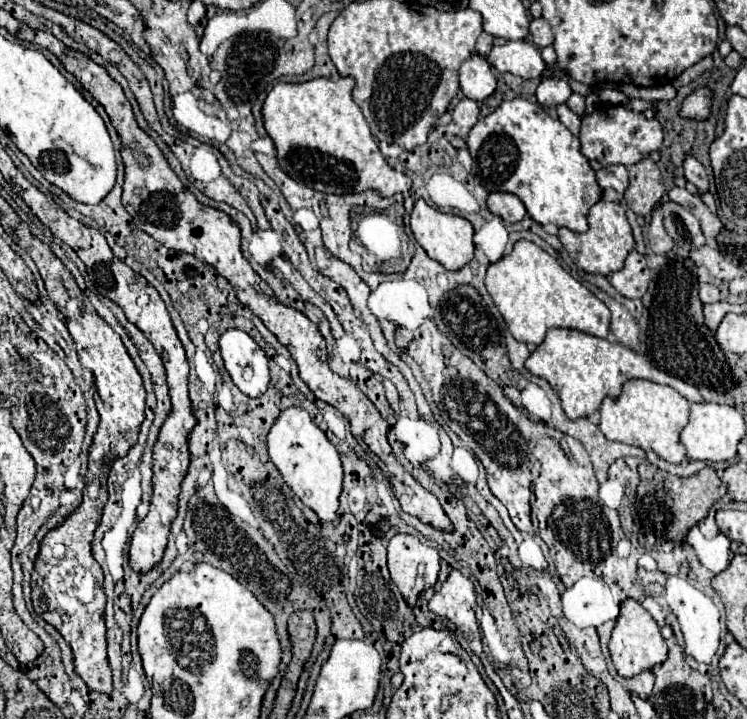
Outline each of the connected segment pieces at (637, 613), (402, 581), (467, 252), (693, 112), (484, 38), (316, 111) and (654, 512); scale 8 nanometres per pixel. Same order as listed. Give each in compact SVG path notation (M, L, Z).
M632 598L622 602L622 606L620 606L620 616L616 620L608 648L612 654L614 668L622 678L632 678L632 676L640 674L642 670L652 670L656 664L662 664L666 660L666 652L668 652L666 642L660 634L660 626L642 608L642 604L632 600Z
M394 534L388 544L388 570L404 600L414 606L420 592L438 580L440 554L416 536Z
M420 198L414 204L414 210L410 214L410 226L412 226L412 234L414 234L416 242L426 250L426 254L432 260L440 262L446 270L458 272L458 270L462 270L474 258L474 242L472 242L474 230L472 230L472 224L468 220L464 220L462 216L438 212L438 210L430 208Z
M696 88L688 94L680 106L680 118L684 120L708 120L712 116L714 92L710 88Z
M482 32L480 38L478 38L478 42L476 42L476 52L482 54L482 56L486 56L492 50L492 46L494 46L494 38L490 34Z
M314 78L302 84L276 84L262 106L264 128L274 140L280 168L296 182L324 194L376 190L382 198L404 194L412 180L388 166L370 126L352 100L352 78Z
M642 462L638 466L640 472L640 486L636 492L636 510L642 522L642 530L654 532L658 540L672 540L680 542L688 536L690 528L694 528L700 520L704 520L712 508L712 504L726 496L726 486L718 478L716 470L706 466L698 474L690 478L672 476L668 472L658 470L650 462Z

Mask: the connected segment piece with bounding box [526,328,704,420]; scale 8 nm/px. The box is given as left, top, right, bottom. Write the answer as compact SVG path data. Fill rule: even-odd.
M552 328L544 342L530 354L526 360L526 370L544 378L554 392L558 394L562 408L570 420L578 420L584 416L590 416L596 412L606 396L618 398L622 394L622 386L628 380L650 380L658 384L672 386L678 390L688 402L704 402L696 386L682 382L680 378L674 378L656 366L652 366L644 356L636 354L634 350L622 346L622 344L610 344L604 338L596 338L590 334L584 334L580 330L568 330L568 328Z

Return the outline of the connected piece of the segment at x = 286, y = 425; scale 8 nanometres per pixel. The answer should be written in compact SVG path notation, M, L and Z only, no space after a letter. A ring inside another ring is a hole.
M292 406L278 414L268 434L268 456L294 494L312 508L322 522L336 520L338 498L342 494L342 462L336 446L312 422L304 408Z

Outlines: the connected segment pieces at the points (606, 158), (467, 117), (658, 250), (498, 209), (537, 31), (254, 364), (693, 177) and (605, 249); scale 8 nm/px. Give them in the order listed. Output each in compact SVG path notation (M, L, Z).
M600 104L594 110L594 114L582 116L582 128L578 138L582 144L582 154L586 158L598 160L602 166L608 166L608 164L632 166L648 158L652 152L656 152L662 146L662 126L656 118L648 120L644 118L644 114L636 114L622 106Z
M462 98L454 108L452 122L446 126L446 130L454 136L466 138L466 134L472 130L476 122L478 122L478 104L470 98Z
M658 206L652 214L652 222L650 222L650 228L648 228L648 240L650 240L650 246L652 246L654 254L666 254L674 246L672 238L668 236L668 232L664 228L662 206Z
M492 192L488 196L488 210L494 216L500 216L504 222L520 222L526 216L524 204L508 192Z
M536 18L536 20L530 22L530 34L532 34L532 42L534 42L538 48L550 46L550 44L554 42L550 24L548 24L544 18Z
M226 330L220 336L220 354L232 382L246 396L266 392L270 374L264 350L242 330Z
M686 154L682 168L684 168L684 178L686 178L688 182L692 182L692 184L694 184L696 188L700 188L702 192L708 190L706 170L704 170L704 166L694 158L694 154Z
M600 200L596 202L590 212L588 212L588 230L586 232L572 232L568 228L560 228L558 238L574 264L582 268L588 274L602 274L608 276L624 266L626 256L634 248L634 238L632 238L632 228L626 220L626 212L618 202L608 202Z

